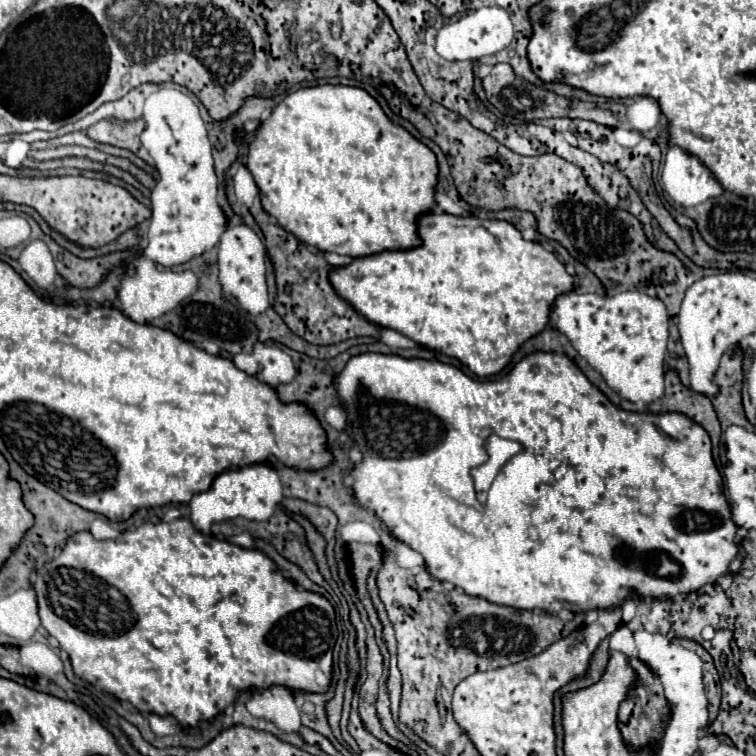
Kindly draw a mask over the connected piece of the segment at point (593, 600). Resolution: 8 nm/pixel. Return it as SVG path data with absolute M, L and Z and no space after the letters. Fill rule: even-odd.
M534 352L518 362L512 372L508 372L500 380L472 380L462 370L442 364L442 362L428 362L420 358L402 358L402 356L384 356L384 354L360 354L348 360L346 368L336 378L338 394L344 400L344 408L348 410L348 426L346 434L356 442L362 450L362 464L352 468L352 490L356 500L376 512L376 516L392 528L392 534L420 552L426 560L428 572L440 580L450 582L456 588L466 590L470 596L482 596L490 602L522 608L522 610L544 610L548 614L558 614L560 608L570 610L574 614L588 612L588 610L604 610L616 608L626 598L640 596L640 598L656 598L656 600L672 600L678 594L686 596L692 592L700 592L706 584L716 584L722 576L732 576L730 564L740 556L740 544L734 540L738 526L732 520L730 504L724 498L722 476L714 464L710 436L696 424L688 420L688 416L680 416L678 412L626 412L614 406L590 380L572 364L572 360L564 354L556 352ZM490 434L498 434L506 440L518 440L524 446L524 452L516 454L496 476L490 492L488 502L482 506L476 500L474 484L470 478L470 468L480 466L486 462L484 440Z

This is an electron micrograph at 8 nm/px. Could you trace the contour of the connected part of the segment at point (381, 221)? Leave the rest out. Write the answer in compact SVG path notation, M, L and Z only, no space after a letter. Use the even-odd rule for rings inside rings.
M324 84L324 86L314 86L314 88L300 88L292 94L288 94L270 114L270 118L266 122L260 124L260 128L252 134L248 134L244 138L244 142L248 144L248 162L246 168L250 170L250 174L254 176L258 188L260 188L260 198L262 198L262 206L264 210L274 216L278 220L278 224L292 232L298 240L318 248L320 252L336 252L336 254L344 254L350 258L362 258L362 256L374 256L380 254L384 250L404 250L404 248L416 248L416 244L420 244L420 236L416 236L416 216L420 216L420 212L434 212L436 208L436 184L438 184L438 162L436 162L436 154L422 144L420 140L416 140L408 130L404 130L402 126L396 126L388 120L388 116L384 114L384 110L380 108L380 104L362 88L352 88L352 86L332 86L332 84Z

